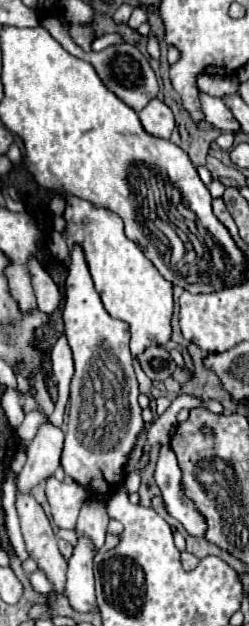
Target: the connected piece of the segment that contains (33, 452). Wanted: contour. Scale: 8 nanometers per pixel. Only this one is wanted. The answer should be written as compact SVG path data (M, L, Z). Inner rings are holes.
M49 423L43 425L35 435L35 439L31 441L27 451L27 463L23 465L17 477L19 493L29 495L35 485L53 475L55 469L59 467L61 451L63 451L63 431Z

